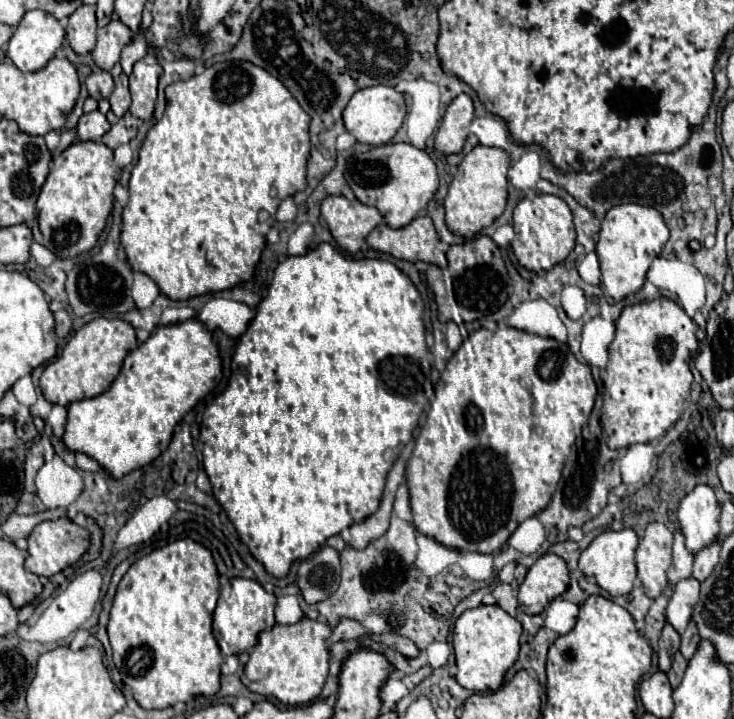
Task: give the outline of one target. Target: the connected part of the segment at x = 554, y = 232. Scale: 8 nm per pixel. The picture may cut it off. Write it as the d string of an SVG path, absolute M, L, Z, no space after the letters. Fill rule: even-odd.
M530 194L518 202L514 208L514 240L512 240L512 250L518 262L532 270L550 270L558 262L562 262L574 248L576 242L576 232L574 232L574 222L572 222L572 212L568 204L552 194Z

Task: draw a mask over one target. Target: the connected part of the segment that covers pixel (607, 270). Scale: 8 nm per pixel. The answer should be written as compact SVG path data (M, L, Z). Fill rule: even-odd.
M620 204L606 212L598 232L596 254L602 270L602 286L614 302L620 302L630 292L642 288L650 262L660 254L668 240L668 226L656 208L640 204Z

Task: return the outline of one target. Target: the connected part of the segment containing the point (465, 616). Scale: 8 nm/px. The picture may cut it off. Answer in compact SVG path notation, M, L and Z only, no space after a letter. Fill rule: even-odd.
M478 606L464 610L454 624L452 646L456 654L456 682L474 692L494 692L500 688L506 670L516 662L522 626L500 606Z

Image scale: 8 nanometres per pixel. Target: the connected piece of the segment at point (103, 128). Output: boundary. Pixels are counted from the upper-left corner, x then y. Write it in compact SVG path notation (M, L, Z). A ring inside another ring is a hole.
M94 110L80 118L76 130L80 140L100 140L110 130L110 122L100 110Z

